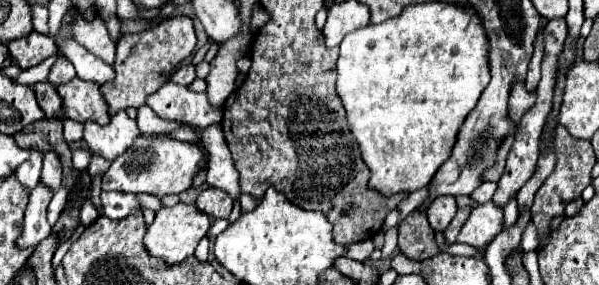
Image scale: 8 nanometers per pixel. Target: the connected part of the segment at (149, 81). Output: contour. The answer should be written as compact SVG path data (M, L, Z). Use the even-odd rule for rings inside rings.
M175 16L167 18L159 24L155 24L149 30L143 30L139 34L123 34L117 42L117 56L115 56L115 80L101 86L101 94L105 96L109 104L109 114L113 116L119 110L125 110L129 106L143 106L145 98L155 92L161 84L165 84L173 72L173 68L185 60L193 48L195 48L195 30L193 20L187 16Z

